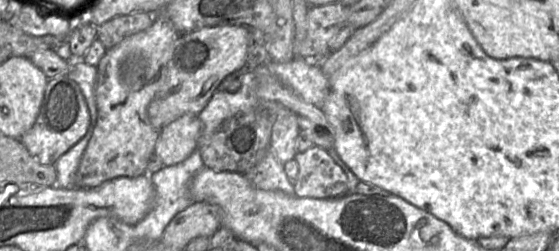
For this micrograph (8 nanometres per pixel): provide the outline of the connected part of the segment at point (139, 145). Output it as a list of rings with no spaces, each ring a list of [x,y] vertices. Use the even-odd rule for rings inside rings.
[[[155,16],[147,29],[107,49],[99,61],[95,87],[97,122],[74,177],[76,188],[96,188],[117,177],[146,173],[159,130],[150,123],[147,108],[165,81],[165,67],[181,34],[163,16]]]

